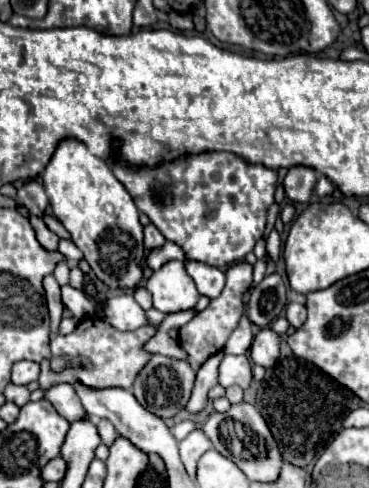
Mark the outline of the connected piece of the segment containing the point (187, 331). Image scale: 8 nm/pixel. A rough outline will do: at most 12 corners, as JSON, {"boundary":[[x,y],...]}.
{"boundary":[[230,265],[222,295],[180,327],[198,369],[222,351],[242,317],[252,265]]}

